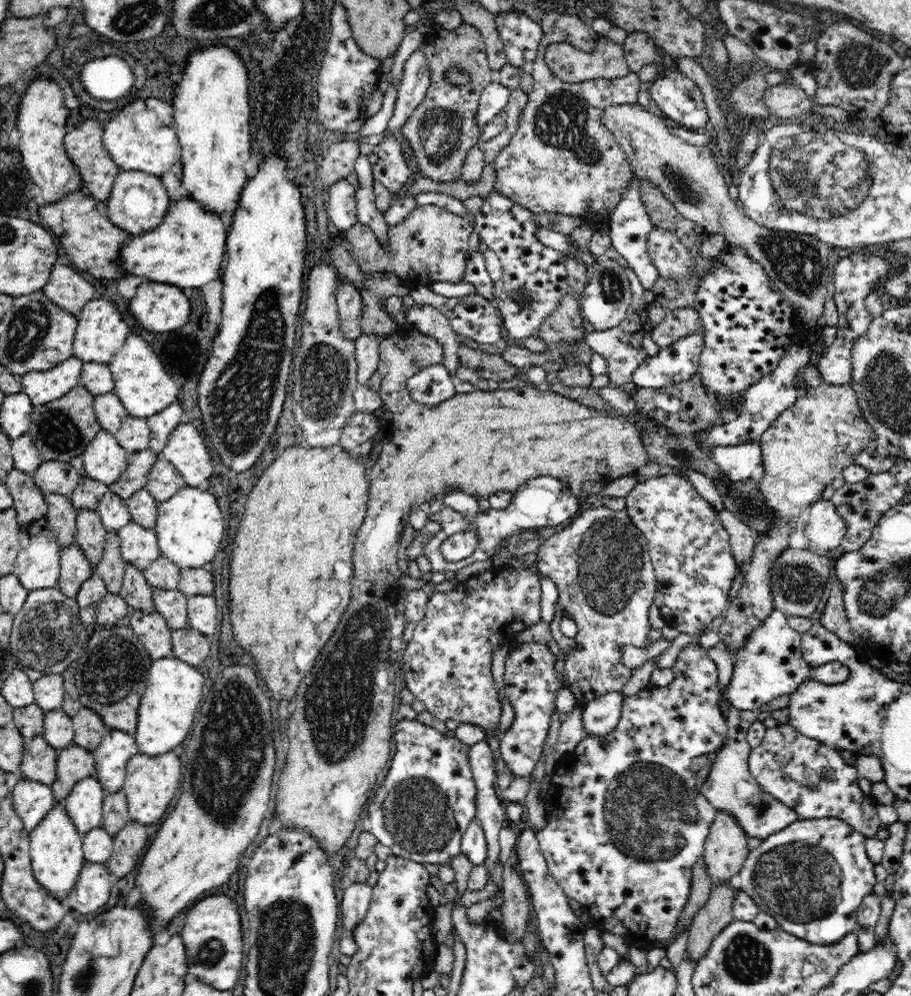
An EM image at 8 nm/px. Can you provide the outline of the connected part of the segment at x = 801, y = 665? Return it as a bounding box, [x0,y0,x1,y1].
[720,609,849,713]

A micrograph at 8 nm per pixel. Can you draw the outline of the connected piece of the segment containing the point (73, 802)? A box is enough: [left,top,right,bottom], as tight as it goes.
[65,776,106,835]

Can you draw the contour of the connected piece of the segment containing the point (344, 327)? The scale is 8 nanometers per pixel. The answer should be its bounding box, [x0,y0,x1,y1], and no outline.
[336,284,363,340]

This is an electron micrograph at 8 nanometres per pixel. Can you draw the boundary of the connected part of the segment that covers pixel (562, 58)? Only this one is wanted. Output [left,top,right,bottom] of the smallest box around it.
[545,36,630,83]

